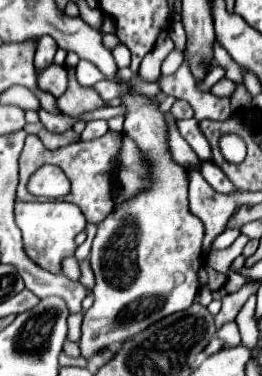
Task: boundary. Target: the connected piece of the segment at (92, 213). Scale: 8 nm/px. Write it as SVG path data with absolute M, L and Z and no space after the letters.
M109 131L107 135L103 135L99 139L93 139L93 141L75 141L71 145L67 145L67 147L47 149L37 135L27 135L25 147L23 147L23 153L21 153L21 159L19 159L21 181L19 181L19 189L17 189L17 199L25 199L25 201L35 199L27 191L27 181L41 165L51 163L51 165L61 167L63 173L71 181L71 193L65 197L65 201L75 203L77 207L81 207L87 223L101 223L115 209L113 189L115 189L115 175L117 175L117 171L121 167L119 165L121 141L123 141L123 133Z

